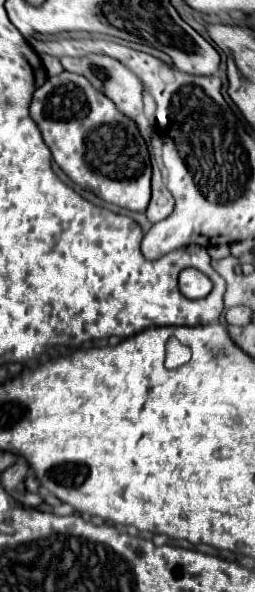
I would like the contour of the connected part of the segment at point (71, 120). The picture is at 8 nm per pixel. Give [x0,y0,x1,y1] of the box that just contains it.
[29,70,151,212]

